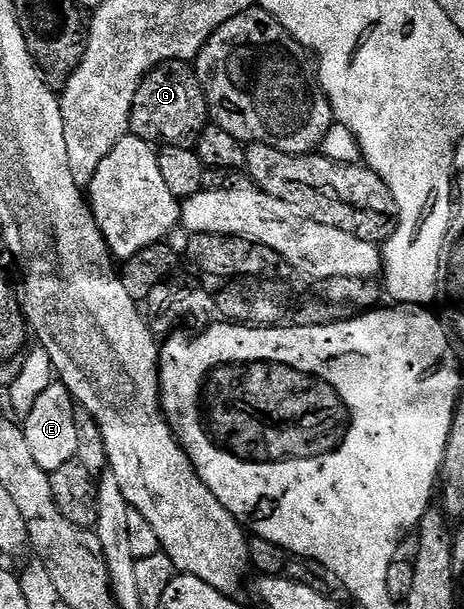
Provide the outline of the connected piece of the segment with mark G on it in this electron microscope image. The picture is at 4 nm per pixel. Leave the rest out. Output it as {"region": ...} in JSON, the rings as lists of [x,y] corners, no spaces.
{"region":[[[170,61],[167,65],[158,65],[142,79],[133,104],[132,136],[157,147],[185,145],[196,142],[210,121],[209,104],[192,64]]]}

